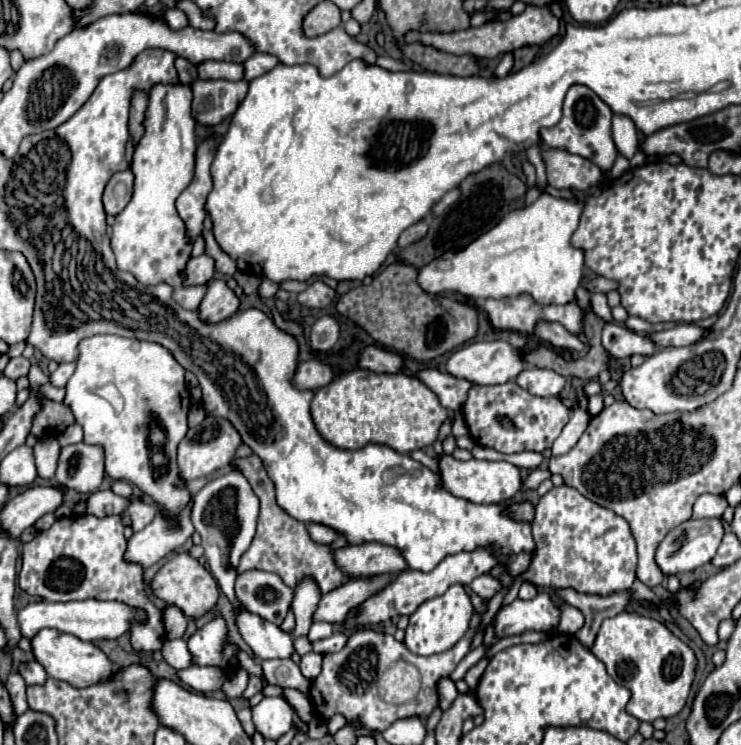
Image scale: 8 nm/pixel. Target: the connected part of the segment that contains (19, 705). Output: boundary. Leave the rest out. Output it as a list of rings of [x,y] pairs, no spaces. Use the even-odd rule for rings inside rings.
[[[12,671],[12,673],[8,675],[6,689],[8,689],[10,699],[12,699],[12,703],[14,703],[16,715],[26,713],[26,711],[28,711],[28,703],[26,703],[26,683],[24,683],[24,679],[20,677],[20,673]]]

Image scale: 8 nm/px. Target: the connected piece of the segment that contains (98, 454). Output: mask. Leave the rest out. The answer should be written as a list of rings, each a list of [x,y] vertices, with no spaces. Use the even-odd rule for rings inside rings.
[[[76,443],[62,447],[54,481],[58,487],[76,489],[78,493],[96,493],[104,479],[102,447]]]

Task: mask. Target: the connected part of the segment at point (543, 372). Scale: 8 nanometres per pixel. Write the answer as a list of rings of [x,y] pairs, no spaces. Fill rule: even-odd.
[[[526,367],[518,377],[516,383],[530,391],[532,395],[538,397],[560,397],[566,379],[562,375],[558,375],[552,369],[538,369],[538,367]]]

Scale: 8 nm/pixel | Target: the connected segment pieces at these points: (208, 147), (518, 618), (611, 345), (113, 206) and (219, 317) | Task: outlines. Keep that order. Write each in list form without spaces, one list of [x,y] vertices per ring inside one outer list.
[[[212,139],[200,143],[200,147],[196,151],[194,179],[176,201],[176,209],[178,209],[180,217],[184,219],[186,233],[192,241],[202,233],[202,223],[206,217],[206,197],[212,189],[210,165],[214,159],[214,153],[212,153],[214,147],[216,147],[216,141],[212,141]]]
[[[542,591],[530,601],[514,599],[510,605],[498,611],[494,619],[494,635],[496,639],[504,639],[510,635],[522,635],[526,631],[550,631],[560,621],[560,607],[550,597],[550,593]]]
[[[618,323],[604,325],[602,345],[610,355],[614,355],[618,359],[626,359],[634,353],[652,355],[656,351],[656,345],[646,335],[638,335],[638,333],[626,329],[624,325],[618,325]]]
[[[130,169],[120,171],[112,175],[104,189],[104,209],[108,215],[118,215],[128,201],[132,199],[132,187],[134,187],[134,173]]]
[[[214,279],[208,283],[208,291],[202,303],[198,305],[198,313],[200,313],[200,319],[206,323],[220,323],[232,317],[238,311],[238,305],[240,301],[234,295],[234,291],[228,289],[224,281]]]

